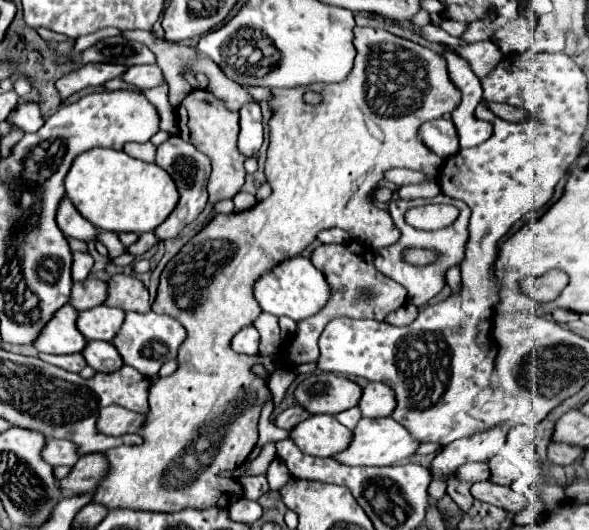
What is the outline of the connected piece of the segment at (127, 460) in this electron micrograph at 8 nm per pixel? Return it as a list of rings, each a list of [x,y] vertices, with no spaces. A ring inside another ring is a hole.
[[[356,26],[356,28],[354,28],[354,46],[356,46],[356,58],[354,58],[354,66],[352,66],[352,70],[350,70],[350,74],[348,74],[348,78],[346,78],[346,80],[342,80],[342,82],[336,82],[336,84],[314,84],[314,86],[308,86],[308,88],[270,88],[270,92],[272,92],[272,98],[270,98],[270,102],[268,102],[268,104],[270,104],[270,110],[272,110],[272,118],[270,118],[270,120],[268,120],[268,126],[270,126],[270,148],[268,148],[268,158],[266,158],[266,180],[268,180],[268,184],[270,184],[270,186],[272,186],[272,194],[270,194],[270,196],[268,196],[268,198],[264,198],[264,200],[260,200],[260,202],[258,202],[258,204],[254,204],[254,208],[250,208],[250,210],[244,210],[244,212],[232,212],[232,214],[216,214],[216,216],[214,216],[214,218],[212,218],[212,220],[210,220],[210,222],[208,222],[208,224],[206,224],[206,226],[204,226],[204,228],[202,228],[202,230],[200,230],[200,232],[198,232],[198,234],[196,234],[196,236],[194,236],[194,238],[190,238],[190,240],[188,240],[188,242],[186,242],[186,244],[184,244],[184,246],[182,246],[182,248],[180,248],[180,252],[178,252],[178,254],[176,254],[176,256],[174,256],[174,258],[172,258],[172,260],[170,260],[170,262],[168,262],[168,264],[166,264],[166,266],[164,266],[164,270],[162,270],[162,276],[160,276],[160,284],[158,284],[158,296],[156,296],[156,300],[154,300],[154,304],[152,304],[152,310],[156,310],[156,314],[168,314],[168,316],[172,316],[172,318],[176,318],[176,320],[178,320],[178,322],[180,322],[180,324],[182,324],[182,326],[184,326],[184,328],[186,328],[186,332],[188,332],[188,338],[186,338],[186,340],[184,340],[184,344],[182,344],[182,346],[180,346],[180,350],[178,350],[178,358],[176,358],[176,360],[178,360],[178,368],[176,368],[176,372],[174,372],[174,374],[170,374],[170,376],[166,376],[166,378],[158,378],[158,380],[154,380],[154,382],[152,382],[152,384],[150,384],[150,390],[148,390],[148,404],[150,404],[150,412],[148,412],[148,413],[147,413],[147,414],[146,414],[146,415],[142,415],[142,416],[144,416],[144,424],[142,424],[142,426],[140,426],[140,430],[138,430],[138,432],[132,432],[132,433],[138,433],[138,434],[139,434],[139,435],[141,435],[141,436],[142,436],[142,438],[144,438],[144,442],[142,442],[142,444],[140,444],[140,446],[118,446],[118,448],[112,448],[112,450],[106,450],[106,452],[104,452],[104,456],[106,456],[106,460],[108,460],[108,472],[106,472],[106,474],[104,474],[104,478],[102,478],[102,480],[100,480],[100,484],[98,484],[98,486],[96,486],[96,490],[94,490],[94,496],[92,496],[92,502],[98,502],[98,504],[102,504],[102,506],[106,506],[106,508],[108,508],[108,510],[116,510],[116,508],[130,508],[130,510],[150,510],[150,512],[176,512],[176,510],[184,510],[184,508],[194,508],[194,510],[206,510],[206,508],[230,508],[230,506],[232,506],[232,504],[234,504],[234,502],[236,502],[236,500],[240,500],[240,498],[244,498],[244,490],[242,490],[242,486],[240,486],[240,482],[238,482],[238,480],[236,480],[236,478],[230,478],[230,476],[222,476],[222,474],[224,474],[224,472],[232,472],[232,470],[234,470],[234,468],[238,468],[238,466],[240,466],[240,464],[242,464],[242,462],[244,462],[244,460],[246,460],[246,458],[248,458],[248,454],[250,454],[250,452],[252,452],[252,448],[254,448],[254,446],[256,446],[256,442],[258,442],[258,418],[260,418],[260,410],[262,410],[262,406],[264,406],[264,404],[266,404],[266,402],[268,402],[268,400],[270,400],[270,390],[268,390],[268,386],[266,386],[266,378],[262,378],[262,376],[256,376],[256,374],[254,374],[254,372],[252,372],[252,366],[254,366],[254,364],[262,364],[262,366],[264,366],[264,368],[266,368],[266,372],[268,372],[268,374],[272,374],[272,372],[274,372],[274,370],[276,370],[276,368],[278,368],[278,362],[276,362],[276,354],[272,354],[272,356],[260,356],[260,354],[256,354],[256,356],[244,356],[244,354],[238,354],[238,352],[234,352],[234,350],[232,350],[232,348],[230,348],[230,340],[232,340],[232,338],[234,338],[234,334],[236,334],[236,332],[240,332],[240,330],[242,330],[242,328],[244,328],[244,326],[250,326],[250,324],[252,324],[252,322],[254,322],[254,320],[256,320],[256,318],[258,318],[258,316],[260,316],[260,312],[262,312],[262,310],[260,310],[260,306],[258,306],[258,302],[256,302],[256,298],[254,298],[254,284],[256,284],[256,280],[260,280],[260,276],[264,276],[264,274],[266,274],[266,272],[268,272],[268,270],[272,270],[272,268],[274,268],[274,266],[276,266],[276,264],[280,264],[280,262],[284,262],[284,260],[288,260],[288,258],[294,258],[294,256],[298,256],[298,254],[302,254],[302,252],[304,252],[304,250],[306,250],[306,248],[308,248],[308,246],[310,246],[310,244],[312,244],[312,242],[314,242],[314,240],[316,240],[316,236],[318,236],[318,232],[322,232],[322,230],[328,230],[328,228],[342,228],[342,230],[346,230],[346,232],[348,232],[348,234],[352,234],[352,238],[354,238],[354,240],[358,240],[358,242],[362,242],[362,244],[366,244],[366,246],[370,246],[370,248],[384,248],[384,246],[388,246],[388,244],[394,244],[394,242],[396,242],[396,240],[398,240],[398,238],[400,238],[400,230],[398,230],[398,228],[396,228],[396,226],[394,226],[394,224],[392,224],[392,218],[390,218],[390,216],[388,216],[388,212],[386,212],[386,210],[380,210],[380,208],[376,208],[376,206],[374,206],[374,204],[372,204],[372,200],[370,200],[370,192],[372,192],[372,190],[374,190],[374,188],[376,188],[376,186],[378,186],[378,182],[380,182],[380,180],[382,180],[382,178],[384,178],[384,172],[386,172],[386,170],[390,170],[390,168],[410,168],[410,170],[420,170],[420,172],[424,172],[424,174],[430,174],[430,176],[434,176],[434,178],[436,178],[436,172],[440,172],[440,164],[442,164],[442,162],[444,162],[444,160],[442,160],[442,158],[440,158],[440,156],[436,156],[436,154],[434,154],[434,152],[428,152],[428,148],[426,148],[426,146],[424,146],[424,144],[422,144],[422,142],[420,142],[420,138],[418,138],[418,128],[420,128],[420,124],[424,124],[424,122],[428,122],[428,120],[436,120],[436,118],[440,118],[440,116],[444,116],[444,114],[448,114],[448,112],[452,112],[452,110],[454,110],[454,108],[458,108],[458,104],[460,104],[460,90],[458,90],[458,88],[456,88],[456,86],[454,86],[454,82],[452,82],[452,80],[450,80],[450,74],[448,74],[448,68],[446,68],[446,60],[444,60],[444,56],[440,56],[440,54],[436,54],[436,52],[432,52],[432,50],[428,50],[428,48],[424,48],[424,46],[420,46],[420,44],[414,44],[414,42],[410,42],[410,40],[404,40],[404,38],[398,38],[398,36],[394,36],[394,34],[390,34],[390,32],[386,32],[386,30],[382,30],[382,28],[360,28],[360,26]],[[306,90],[316,90],[316,92],[320,92],[320,94],[322,94],[322,102],[320,102],[320,104],[318,104],[318,106],[310,106],[310,104],[306,104],[306,102],[304,102],[304,98],[302,98],[302,96],[304,96],[304,92],[306,92]]]

